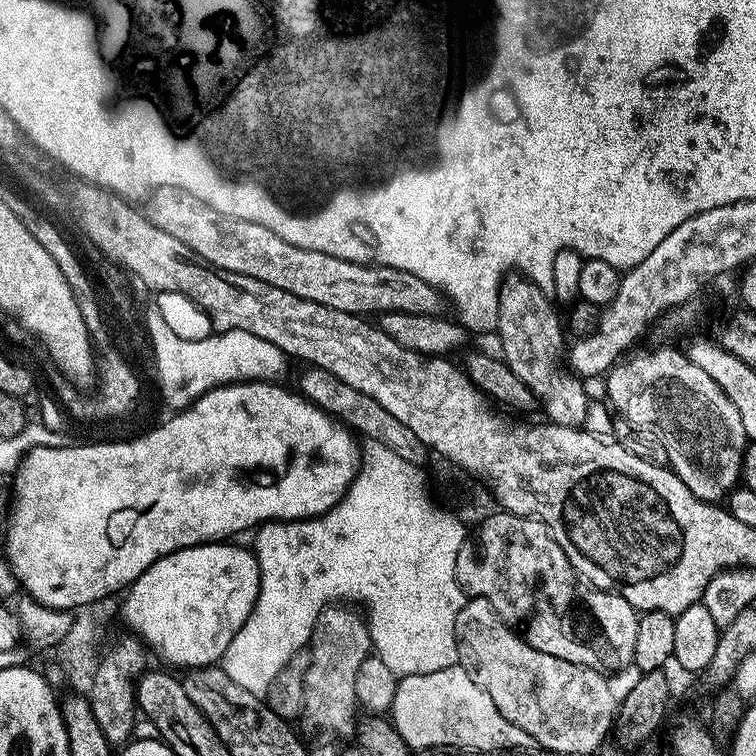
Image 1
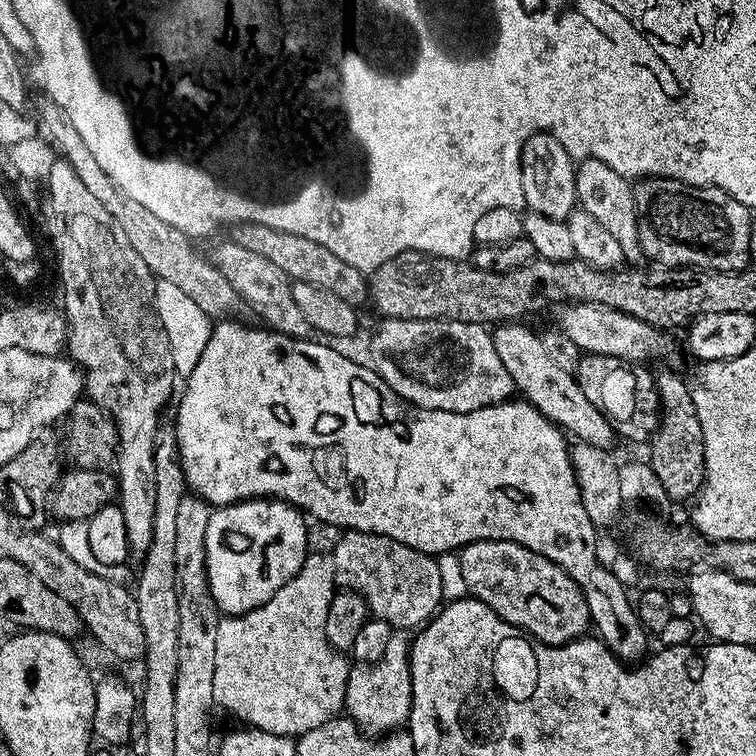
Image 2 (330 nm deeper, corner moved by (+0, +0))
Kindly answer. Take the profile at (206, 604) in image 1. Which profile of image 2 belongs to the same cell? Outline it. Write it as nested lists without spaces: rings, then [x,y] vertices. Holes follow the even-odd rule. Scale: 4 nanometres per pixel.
[[[253,498],[239,500],[237,504],[217,507],[211,513],[204,538],[204,574],[208,580],[208,592],[216,606],[217,613],[229,616],[245,616],[256,608],[261,608],[286,582],[298,574],[304,559],[310,555],[308,548],[308,528],[300,509],[293,508],[283,500]]]

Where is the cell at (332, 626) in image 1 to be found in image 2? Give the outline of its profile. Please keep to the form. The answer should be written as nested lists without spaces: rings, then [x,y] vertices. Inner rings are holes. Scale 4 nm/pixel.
[[[345,531],[344,536],[330,549],[332,558],[332,579],[335,587],[340,590],[356,592],[363,598],[369,613],[377,620],[384,620],[393,629],[419,629],[436,615],[444,600],[440,566],[435,555],[419,552],[394,538],[386,538],[373,532]]]

